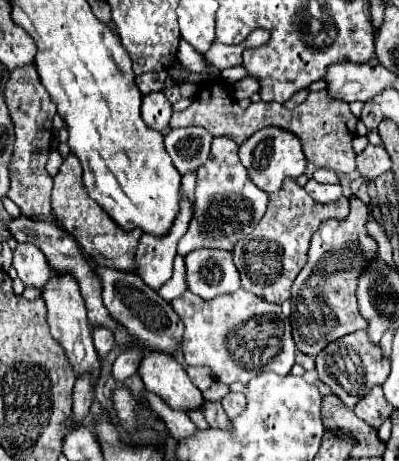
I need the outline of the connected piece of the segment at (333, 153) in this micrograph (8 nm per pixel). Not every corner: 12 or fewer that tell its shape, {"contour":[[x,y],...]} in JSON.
{"contour":[[210,79],[170,129],[200,125],[240,145],[264,127],[292,131],[308,163],[356,169],[356,117],[328,91],[296,109],[238,107]]}

